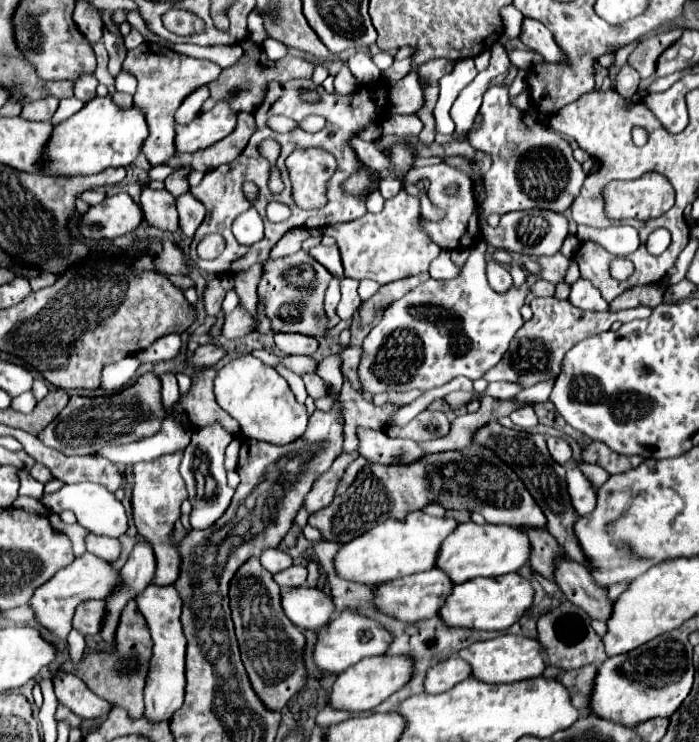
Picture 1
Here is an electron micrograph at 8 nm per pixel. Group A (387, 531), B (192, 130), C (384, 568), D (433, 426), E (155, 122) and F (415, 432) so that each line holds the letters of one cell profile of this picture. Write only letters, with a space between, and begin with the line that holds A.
A C
B
D F
E

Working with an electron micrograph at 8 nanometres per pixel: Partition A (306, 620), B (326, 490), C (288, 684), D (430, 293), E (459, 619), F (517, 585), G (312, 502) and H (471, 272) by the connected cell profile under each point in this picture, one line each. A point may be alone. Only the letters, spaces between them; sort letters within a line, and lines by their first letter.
A
B G
C
D H
E F

